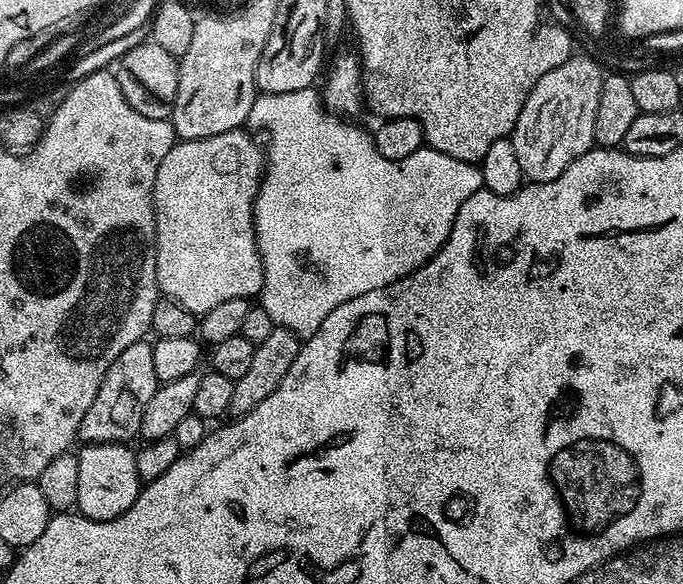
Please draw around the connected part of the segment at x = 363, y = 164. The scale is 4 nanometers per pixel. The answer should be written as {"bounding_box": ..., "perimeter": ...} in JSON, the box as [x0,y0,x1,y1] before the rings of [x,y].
{"bounding_box":[247,86,484,338],"perimeter":[[[312,86],[284,94],[260,92],[254,106],[250,106],[247,127],[253,133],[261,132],[268,139],[264,175],[260,178],[260,189],[252,207],[256,245],[260,251],[264,271],[264,281],[258,304],[259,307],[266,310],[266,314],[270,314],[275,327],[290,330],[301,338],[314,335],[318,326],[322,326],[322,322],[326,322],[326,314],[330,314],[330,310],[342,306],[342,302],[350,302],[350,298],[358,298],[358,294],[366,294],[369,290],[378,290],[378,286],[398,282],[398,278],[402,278],[428,263],[430,257],[446,242],[462,202],[466,202],[466,198],[470,198],[470,194],[484,188],[484,179],[476,164],[462,162],[458,158],[450,158],[450,154],[442,154],[427,146],[414,150],[414,154],[409,154],[406,158],[397,160],[382,158],[382,154],[378,154],[378,150],[374,146],[371,135],[367,131],[364,133],[351,119],[329,112],[322,103],[321,95]]]}

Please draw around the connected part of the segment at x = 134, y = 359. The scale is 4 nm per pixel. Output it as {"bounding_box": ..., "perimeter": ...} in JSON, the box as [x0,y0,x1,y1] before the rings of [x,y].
{"bounding_box":[79,339,157,444],"perimeter":[[[143,339],[134,342],[134,346],[126,346],[126,350],[114,358],[110,370],[106,370],[106,378],[102,378],[102,386],[98,386],[98,394],[94,394],[94,402],[90,402],[86,418],[82,418],[79,439],[84,444],[123,444],[131,441],[131,436],[139,433],[142,410],[146,410],[146,402],[150,402],[157,387],[152,344]]]}

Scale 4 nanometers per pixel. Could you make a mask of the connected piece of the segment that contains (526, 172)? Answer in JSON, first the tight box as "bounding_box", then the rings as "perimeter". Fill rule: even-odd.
{"bounding_box":[510,54,605,184],"perimeter":[[[574,54],[562,66],[554,66],[550,74],[538,78],[510,137],[525,181],[541,184],[558,178],[574,158],[582,158],[596,144],[594,118],[605,75],[599,59]]]}

